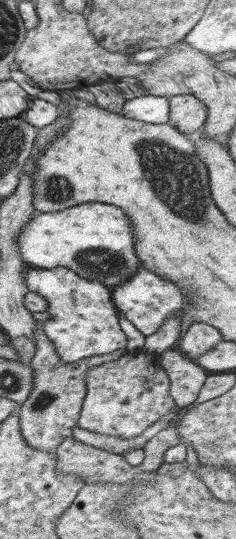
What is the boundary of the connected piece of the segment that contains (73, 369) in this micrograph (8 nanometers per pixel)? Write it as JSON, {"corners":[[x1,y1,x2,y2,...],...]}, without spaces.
{"corners":[[35,321,34,345,35,352,30,360,32,368,33,388,28,399,25,399,18,408,18,427,22,439,35,450,55,452,61,440,72,436,72,428,78,423,82,400,87,394,85,389,85,371,106,362,117,360,127,350,115,350,101,356,89,356,77,362,63,362,54,351,54,346,44,335,43,322]]}

